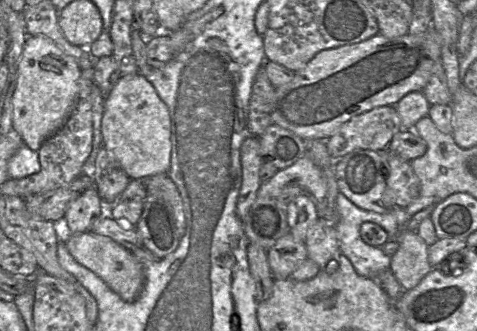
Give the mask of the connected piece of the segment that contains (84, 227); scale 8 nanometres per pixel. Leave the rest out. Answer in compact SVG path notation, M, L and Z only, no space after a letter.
M91 188L74 200L66 210L64 220L70 233L91 231L93 223L102 216L102 200L97 188Z

